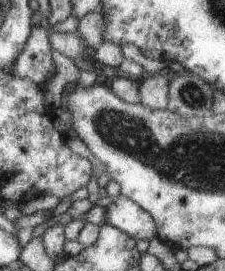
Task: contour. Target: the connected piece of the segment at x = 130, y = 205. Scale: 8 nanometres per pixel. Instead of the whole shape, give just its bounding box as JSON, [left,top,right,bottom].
[106,194,157,240]

